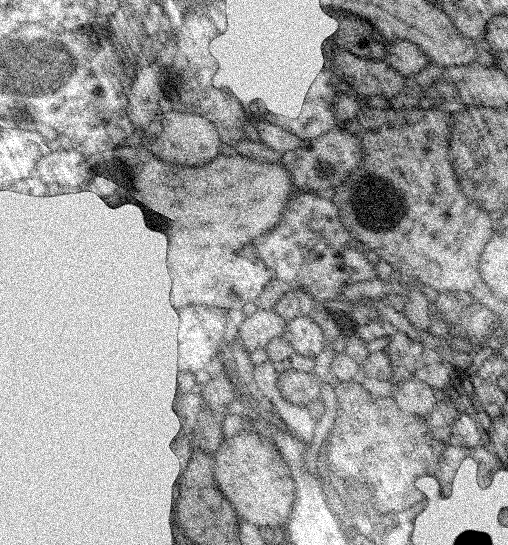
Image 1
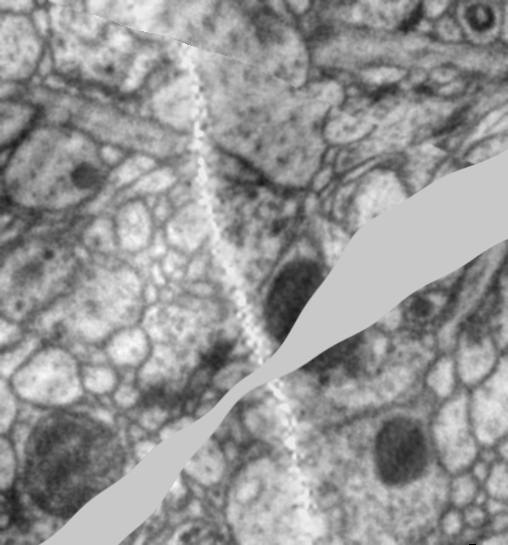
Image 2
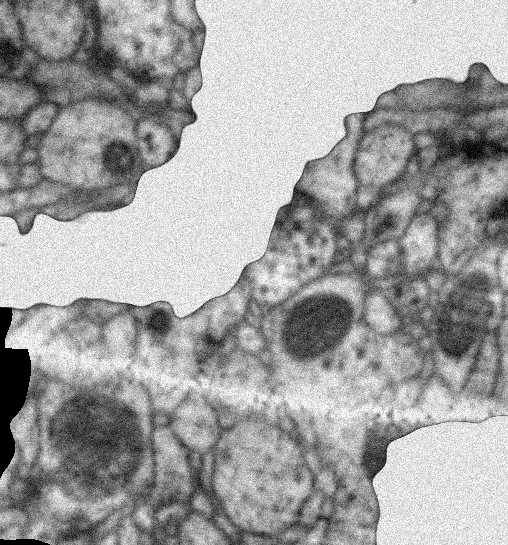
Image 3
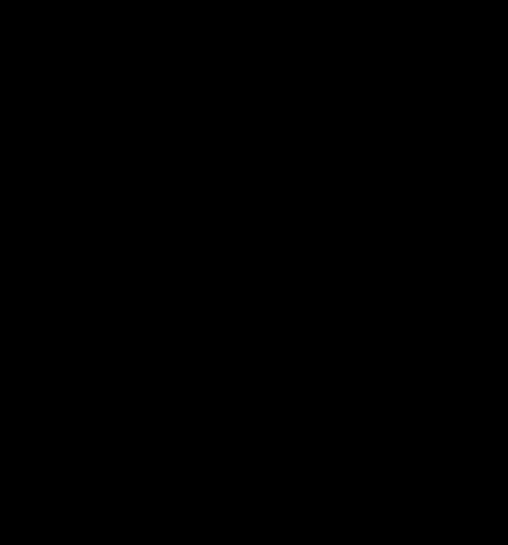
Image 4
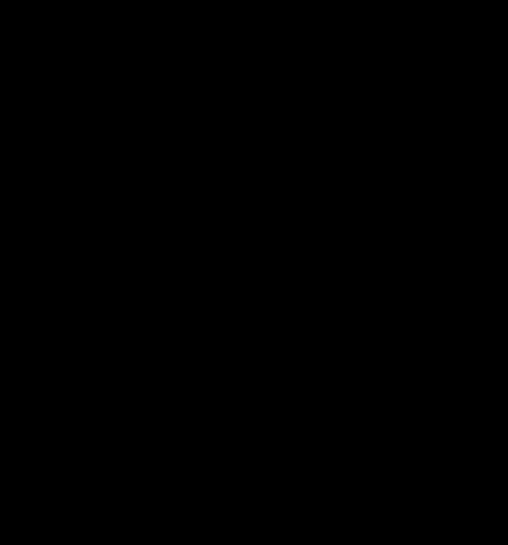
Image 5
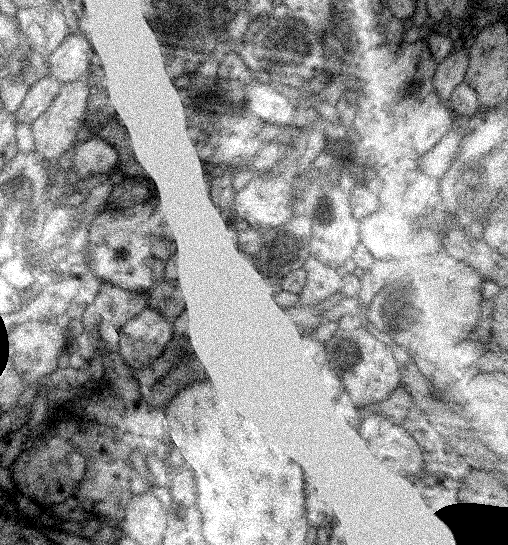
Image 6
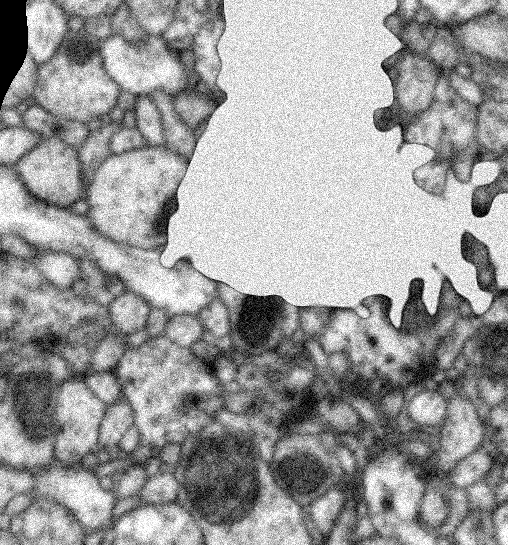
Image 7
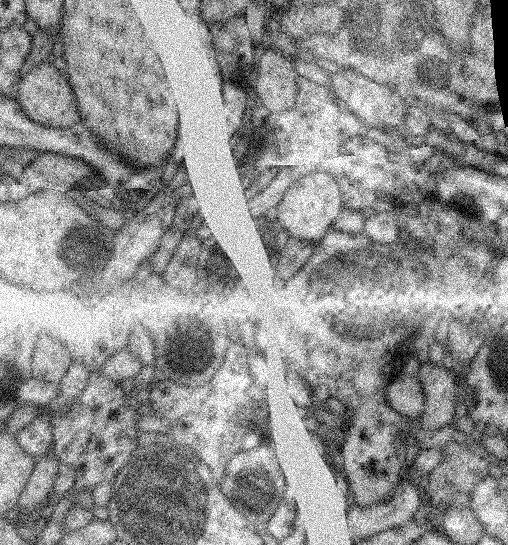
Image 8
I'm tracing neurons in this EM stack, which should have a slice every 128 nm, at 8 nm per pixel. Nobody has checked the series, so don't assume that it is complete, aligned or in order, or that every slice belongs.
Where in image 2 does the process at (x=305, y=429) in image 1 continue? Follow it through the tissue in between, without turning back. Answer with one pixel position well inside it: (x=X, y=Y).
(x=160, y=181)

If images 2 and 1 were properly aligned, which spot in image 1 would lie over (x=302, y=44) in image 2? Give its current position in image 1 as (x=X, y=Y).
(x=116, y=157)

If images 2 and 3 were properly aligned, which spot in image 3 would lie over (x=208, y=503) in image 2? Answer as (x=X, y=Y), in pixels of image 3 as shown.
(x=194, y=465)

